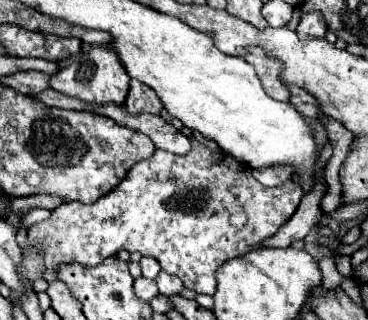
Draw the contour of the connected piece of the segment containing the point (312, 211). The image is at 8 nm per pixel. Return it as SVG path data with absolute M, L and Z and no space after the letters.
M324 182L320 184L314 184L314 190L304 196L304 200L300 202L300 208L296 210L296 214L292 216L292 220L288 220L274 236L266 238L262 242L262 246L272 246L272 248L288 248L294 240L302 240L310 228L314 224L318 224L320 220L320 198L324 196L326 188L324 188Z

